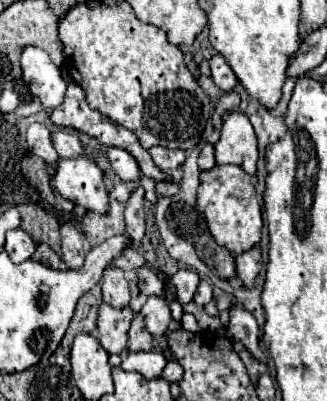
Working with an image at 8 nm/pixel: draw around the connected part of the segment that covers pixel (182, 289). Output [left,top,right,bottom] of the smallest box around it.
[172,269,198,305]

